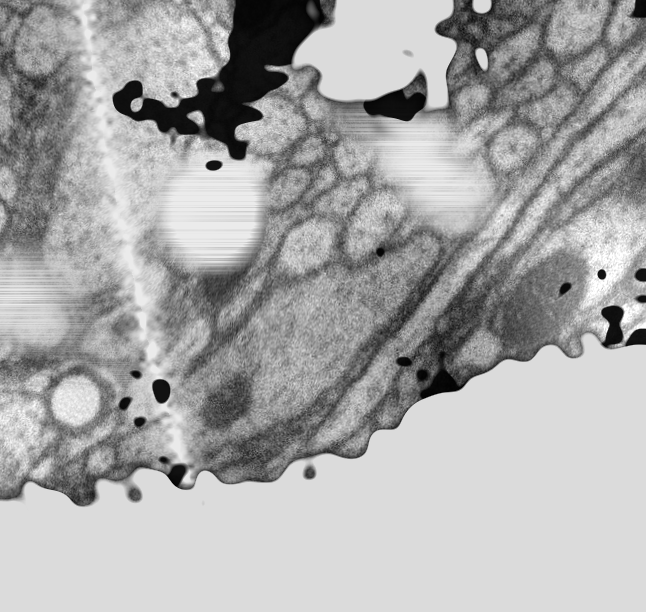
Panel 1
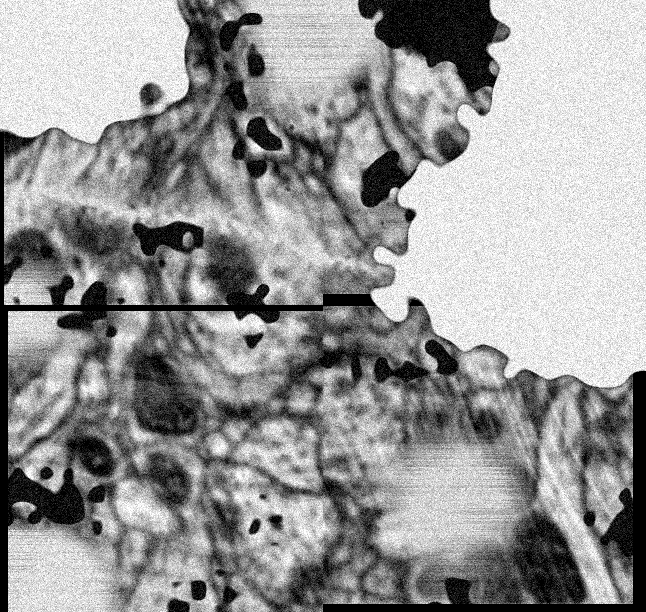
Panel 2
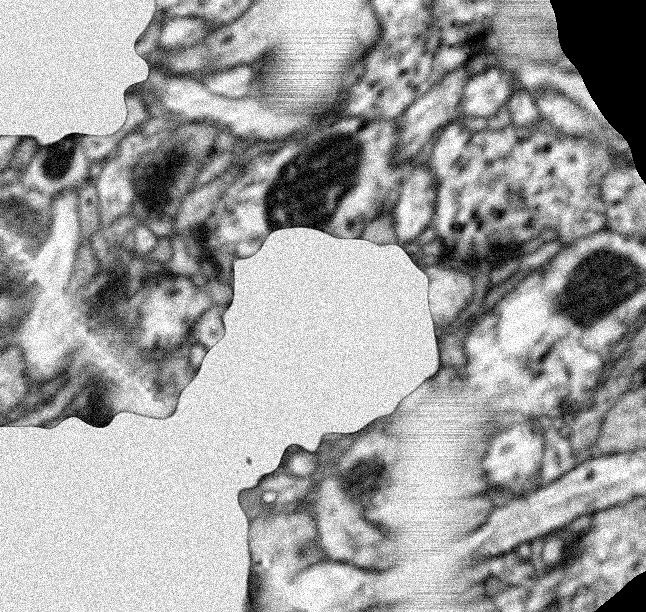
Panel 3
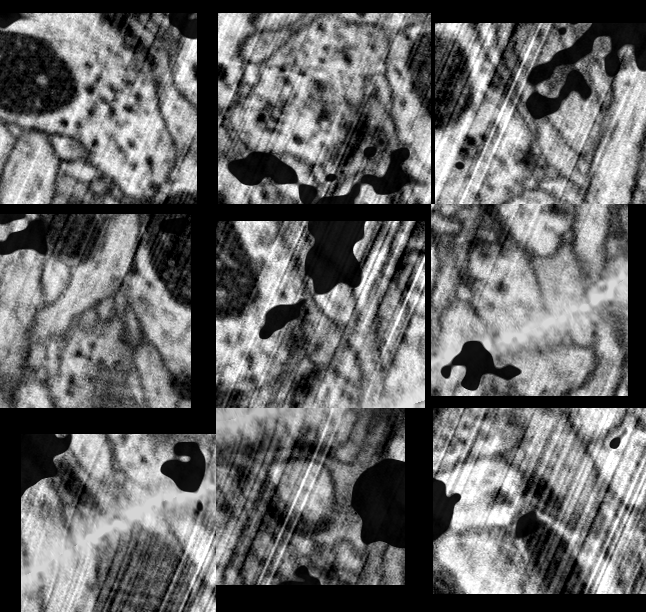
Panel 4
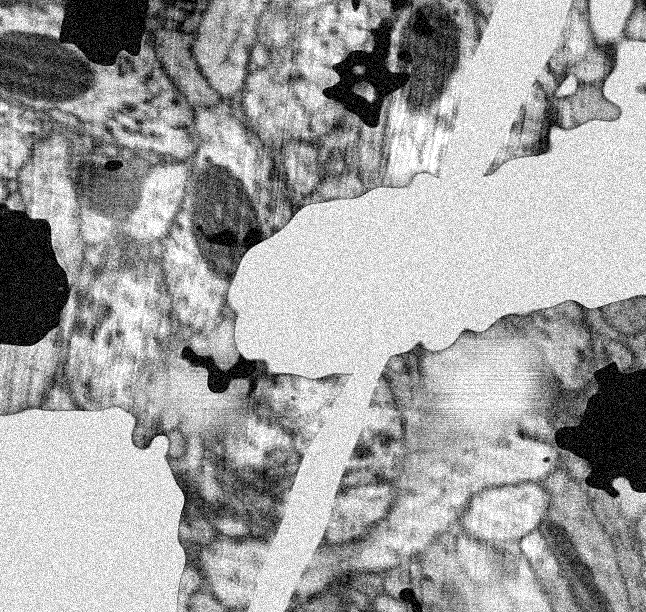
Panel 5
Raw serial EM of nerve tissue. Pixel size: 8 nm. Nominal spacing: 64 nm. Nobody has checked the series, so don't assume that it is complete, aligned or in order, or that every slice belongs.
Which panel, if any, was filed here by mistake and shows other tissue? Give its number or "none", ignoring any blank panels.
1

